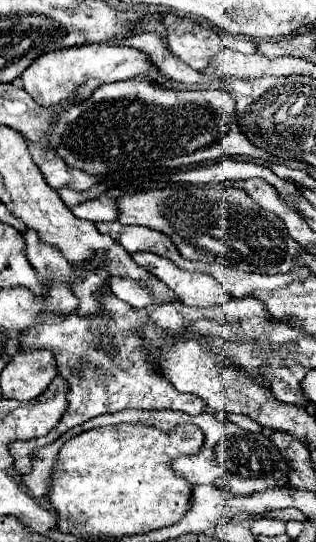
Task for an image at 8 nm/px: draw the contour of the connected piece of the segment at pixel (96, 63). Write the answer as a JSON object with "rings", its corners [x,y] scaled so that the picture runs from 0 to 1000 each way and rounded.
{"rings":[[[266,79],[266,83],[241,83],[241,87],[209,87],[209,90],[184,90],[184,94],[158,94],[158,98],[139,98],[133,105],[120,105],[120,109],[108,109],[101,113],[101,120],[70,135],[70,153],[76,153],[76,168],[120,190],[120,194],[133,194],[133,197],[158,197],[158,194],[184,194],[196,183],[234,183],[234,186],[259,186],[259,183],[272,183],[272,179],[285,179],[291,175],[291,168],[310,161],[310,157],[323,157],[323,153],[367,153],[367,149],[386,149],[386,146],[418,146],[418,142],[430,142],[430,138],[481,138],[481,142],[500,142],[500,138],[487,138],[481,135],[487,131],[487,124],[475,124],[475,105],[462,105],[462,98],[449,98],[449,94],[437,94],[437,90],[405,90],[405,87],[386,87],[386,83],[361,83],[361,79]]]}

